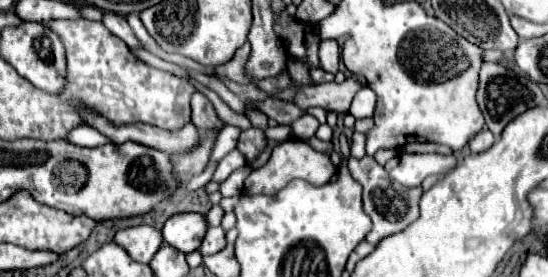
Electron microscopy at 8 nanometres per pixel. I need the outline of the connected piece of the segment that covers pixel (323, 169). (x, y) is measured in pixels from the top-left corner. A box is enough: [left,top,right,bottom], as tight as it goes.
[245,138,337,194]

